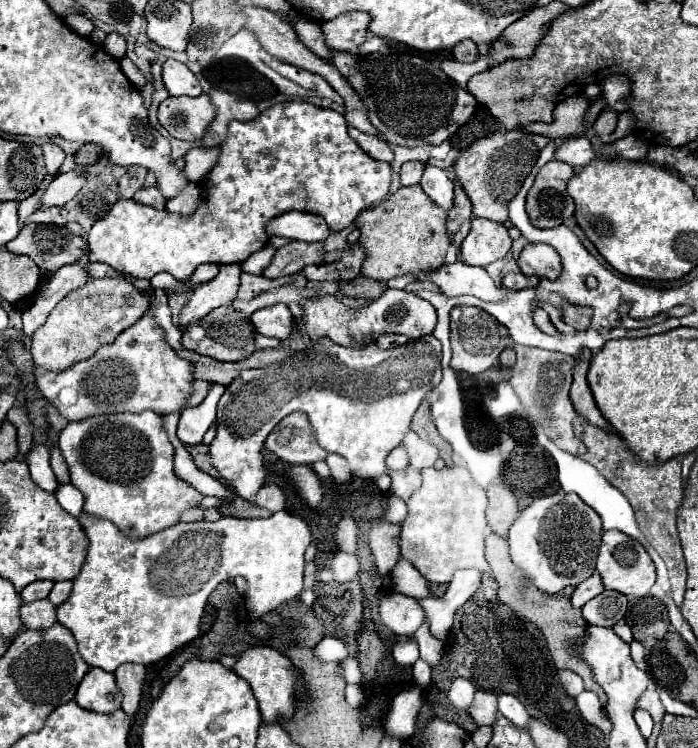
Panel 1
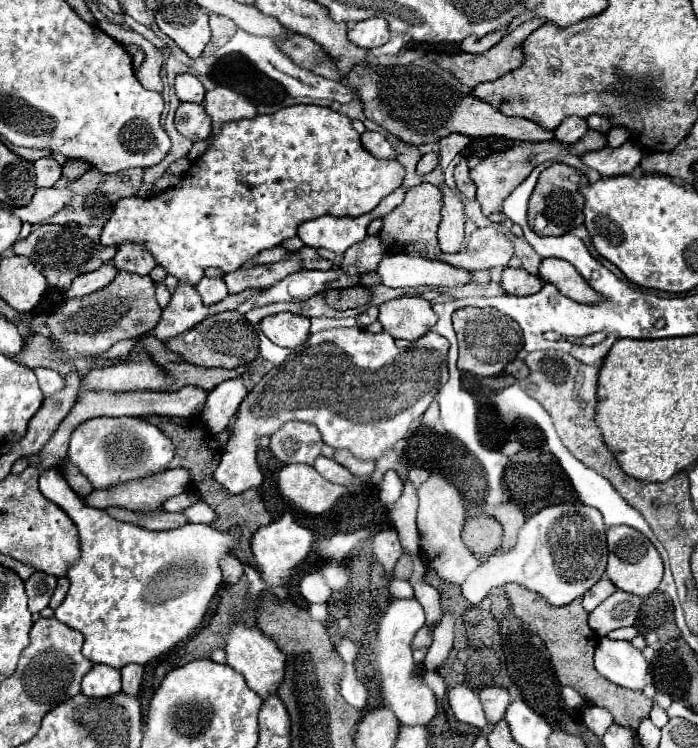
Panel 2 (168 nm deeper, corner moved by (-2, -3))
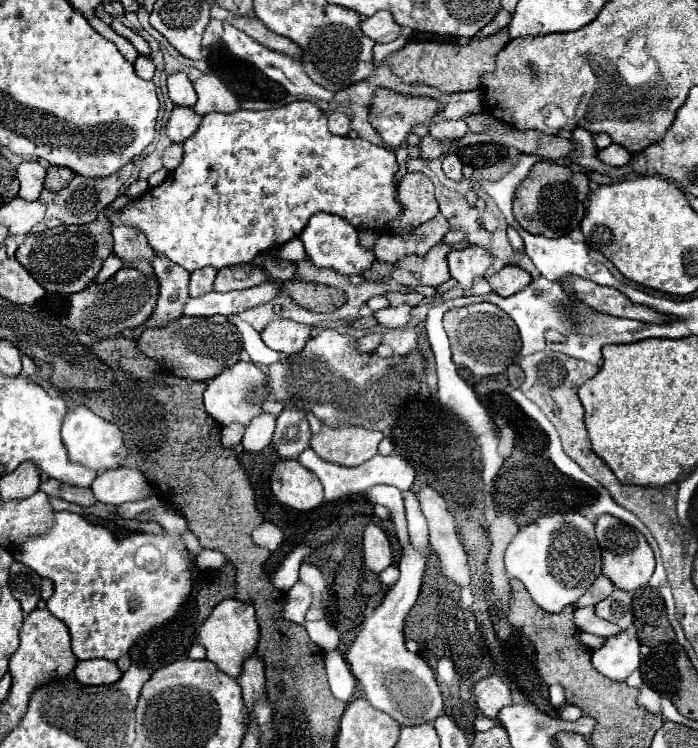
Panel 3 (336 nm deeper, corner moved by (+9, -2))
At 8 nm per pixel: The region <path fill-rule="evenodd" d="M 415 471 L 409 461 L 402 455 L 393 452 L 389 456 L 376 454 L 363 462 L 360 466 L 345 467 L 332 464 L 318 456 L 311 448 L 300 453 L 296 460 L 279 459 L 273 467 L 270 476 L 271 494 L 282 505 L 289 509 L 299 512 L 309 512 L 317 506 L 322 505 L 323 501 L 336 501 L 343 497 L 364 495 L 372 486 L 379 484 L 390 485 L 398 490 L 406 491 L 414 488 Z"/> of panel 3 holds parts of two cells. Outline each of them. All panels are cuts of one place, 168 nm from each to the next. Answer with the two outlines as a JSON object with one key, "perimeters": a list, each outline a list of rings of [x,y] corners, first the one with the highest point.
{"perimeters":[[[[311,448],[301,452],[298,460],[304,468],[310,470],[317,477],[317,480],[320,480],[324,490],[323,499],[325,501],[336,501],[343,499],[343,497],[364,495],[372,486],[378,486],[379,484],[394,486],[401,491],[414,488],[415,471],[413,466],[402,455],[394,452],[389,454],[389,456],[382,456],[377,453],[371,460],[367,460],[367,462],[355,467],[332,464],[332,462],[328,462],[318,456]]],[[[298,459],[277,461],[270,476],[270,488],[278,502],[302,513],[317,508],[324,501],[320,480]]]]}

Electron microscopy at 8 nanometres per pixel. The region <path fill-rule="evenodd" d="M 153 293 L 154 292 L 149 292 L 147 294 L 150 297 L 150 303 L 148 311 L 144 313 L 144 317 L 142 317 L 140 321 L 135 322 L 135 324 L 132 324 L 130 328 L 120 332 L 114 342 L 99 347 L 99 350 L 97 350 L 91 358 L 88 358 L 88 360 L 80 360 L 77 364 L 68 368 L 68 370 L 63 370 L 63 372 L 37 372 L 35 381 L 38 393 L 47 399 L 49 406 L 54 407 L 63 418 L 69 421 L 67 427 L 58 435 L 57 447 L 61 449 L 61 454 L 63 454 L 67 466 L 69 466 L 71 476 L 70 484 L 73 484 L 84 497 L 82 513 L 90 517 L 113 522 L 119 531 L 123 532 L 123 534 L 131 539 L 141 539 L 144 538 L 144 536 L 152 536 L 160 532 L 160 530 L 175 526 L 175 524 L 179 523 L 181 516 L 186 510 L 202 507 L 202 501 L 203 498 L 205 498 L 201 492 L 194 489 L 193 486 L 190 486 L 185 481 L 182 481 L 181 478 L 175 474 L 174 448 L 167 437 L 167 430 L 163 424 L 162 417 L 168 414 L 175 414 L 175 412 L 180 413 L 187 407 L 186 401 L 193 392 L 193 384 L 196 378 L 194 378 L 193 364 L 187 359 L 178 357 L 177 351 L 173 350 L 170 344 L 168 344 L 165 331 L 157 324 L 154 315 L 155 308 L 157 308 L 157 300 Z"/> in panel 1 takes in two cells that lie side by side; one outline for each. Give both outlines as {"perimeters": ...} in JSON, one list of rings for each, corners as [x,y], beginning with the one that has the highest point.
{"perimeters":[[[[153,293],[147,294],[150,297],[150,303],[144,317],[132,324],[130,328],[120,332],[114,342],[99,347],[91,358],[80,360],[63,372],[37,372],[35,385],[38,393],[46,398],[49,406],[54,407],[63,418],[69,422],[81,422],[92,416],[136,414],[146,410],[152,410],[163,417],[175,412],[180,413],[187,407],[186,401],[193,392],[193,384],[196,380],[194,366],[189,360],[178,357],[177,351],[168,344],[166,333],[159,327],[154,315],[157,300]]],[[[152,410],[136,414],[98,415],[81,422],[69,422],[58,437],[57,447],[69,466],[70,484],[84,497],[82,513],[113,522],[128,538],[152,536],[179,523],[186,510],[202,507],[205,496],[175,474],[174,448],[167,437],[161,415]]]]}

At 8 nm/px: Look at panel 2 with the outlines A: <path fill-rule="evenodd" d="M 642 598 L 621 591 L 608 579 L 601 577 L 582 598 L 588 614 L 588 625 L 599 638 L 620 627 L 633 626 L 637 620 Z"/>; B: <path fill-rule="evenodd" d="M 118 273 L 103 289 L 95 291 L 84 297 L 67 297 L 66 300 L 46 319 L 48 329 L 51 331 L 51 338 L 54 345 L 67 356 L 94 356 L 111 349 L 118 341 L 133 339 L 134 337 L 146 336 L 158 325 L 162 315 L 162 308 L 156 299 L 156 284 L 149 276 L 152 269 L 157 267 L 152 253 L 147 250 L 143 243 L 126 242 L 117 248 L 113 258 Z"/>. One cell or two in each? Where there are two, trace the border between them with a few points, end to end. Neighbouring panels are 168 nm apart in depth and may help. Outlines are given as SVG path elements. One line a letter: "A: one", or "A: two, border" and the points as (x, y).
A: two, border (617, 590), (602, 601), (588, 614)
B: two, border (118, 271), (127, 270), (148, 275)

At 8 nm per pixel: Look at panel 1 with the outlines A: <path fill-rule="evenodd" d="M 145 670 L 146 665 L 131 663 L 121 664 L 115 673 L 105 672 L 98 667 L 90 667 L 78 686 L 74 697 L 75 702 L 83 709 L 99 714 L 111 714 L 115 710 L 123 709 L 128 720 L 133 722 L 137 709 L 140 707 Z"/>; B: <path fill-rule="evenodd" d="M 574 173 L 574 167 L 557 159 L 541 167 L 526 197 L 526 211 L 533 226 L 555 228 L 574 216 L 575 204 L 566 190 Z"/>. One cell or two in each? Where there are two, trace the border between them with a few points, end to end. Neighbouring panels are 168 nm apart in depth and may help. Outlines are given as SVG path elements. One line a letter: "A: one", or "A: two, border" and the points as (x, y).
A: two, border (114, 673), (116, 686), (121, 693), (122, 708)
B: one

